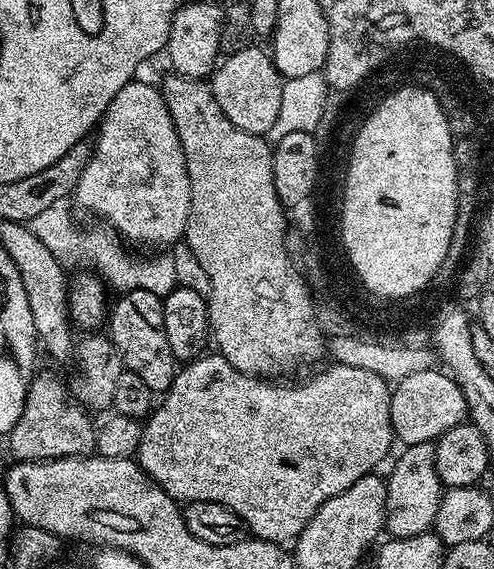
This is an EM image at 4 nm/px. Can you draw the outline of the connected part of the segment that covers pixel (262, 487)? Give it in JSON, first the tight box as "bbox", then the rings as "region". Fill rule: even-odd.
{"bbox":[135,353,394,545],"region":[[[219,353],[208,354],[201,354],[185,362],[177,370],[172,379],[172,386],[161,398],[165,399],[161,403],[159,400],[152,414],[147,416],[143,424],[142,441],[135,453],[135,458],[140,468],[144,470],[144,474],[149,475],[171,499],[183,501],[185,504],[214,501],[218,505],[226,505],[226,509],[230,509],[237,515],[247,530],[248,527],[252,530],[249,532],[255,538],[284,545],[287,544],[287,539],[288,542],[295,540],[296,536],[302,533],[302,529],[306,529],[314,513],[318,513],[318,509],[323,503],[330,501],[330,497],[338,497],[338,493],[348,491],[350,485],[354,485],[354,481],[358,481],[364,475],[373,474],[377,470],[376,466],[387,457],[392,443],[394,444],[390,421],[390,401],[392,400],[390,383],[378,373],[370,373],[370,369],[354,369],[350,365],[333,362],[332,367],[321,366],[319,368],[321,371],[317,375],[312,375],[301,383],[288,383],[292,381],[269,381],[259,375],[247,375],[234,369],[234,365],[230,365],[230,361],[226,361],[226,357],[222,357]]]}

